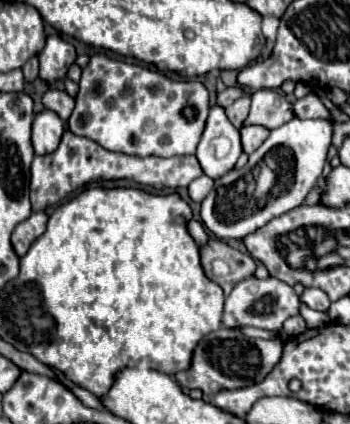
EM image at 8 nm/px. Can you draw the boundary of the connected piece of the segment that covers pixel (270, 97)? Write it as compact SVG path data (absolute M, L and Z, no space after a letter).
M256 90L252 94L252 106L250 106L250 114L246 118L246 126L250 124L260 124L266 126L270 130L290 122L294 118L294 112L290 112L290 104L280 92L276 90Z

